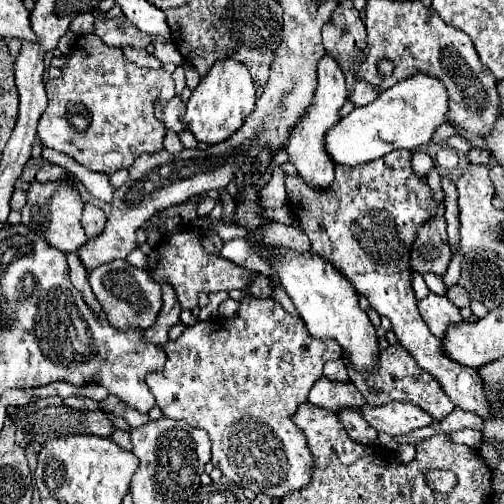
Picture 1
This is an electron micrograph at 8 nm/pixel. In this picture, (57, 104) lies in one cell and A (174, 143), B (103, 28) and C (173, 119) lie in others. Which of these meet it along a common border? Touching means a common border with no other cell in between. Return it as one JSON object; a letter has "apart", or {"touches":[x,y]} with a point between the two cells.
{"A":{"touches":[163,139]},"B":{"touches":[105,42]},"C":{"touches":[155,114]}}

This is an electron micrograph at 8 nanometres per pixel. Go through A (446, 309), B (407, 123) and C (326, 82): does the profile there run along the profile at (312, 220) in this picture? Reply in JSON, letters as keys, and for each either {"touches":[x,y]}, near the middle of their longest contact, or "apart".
{"A":{"touches":[425,322]},"B":{"touches":[388,154]},"C":{"touches":[313,188]}}

